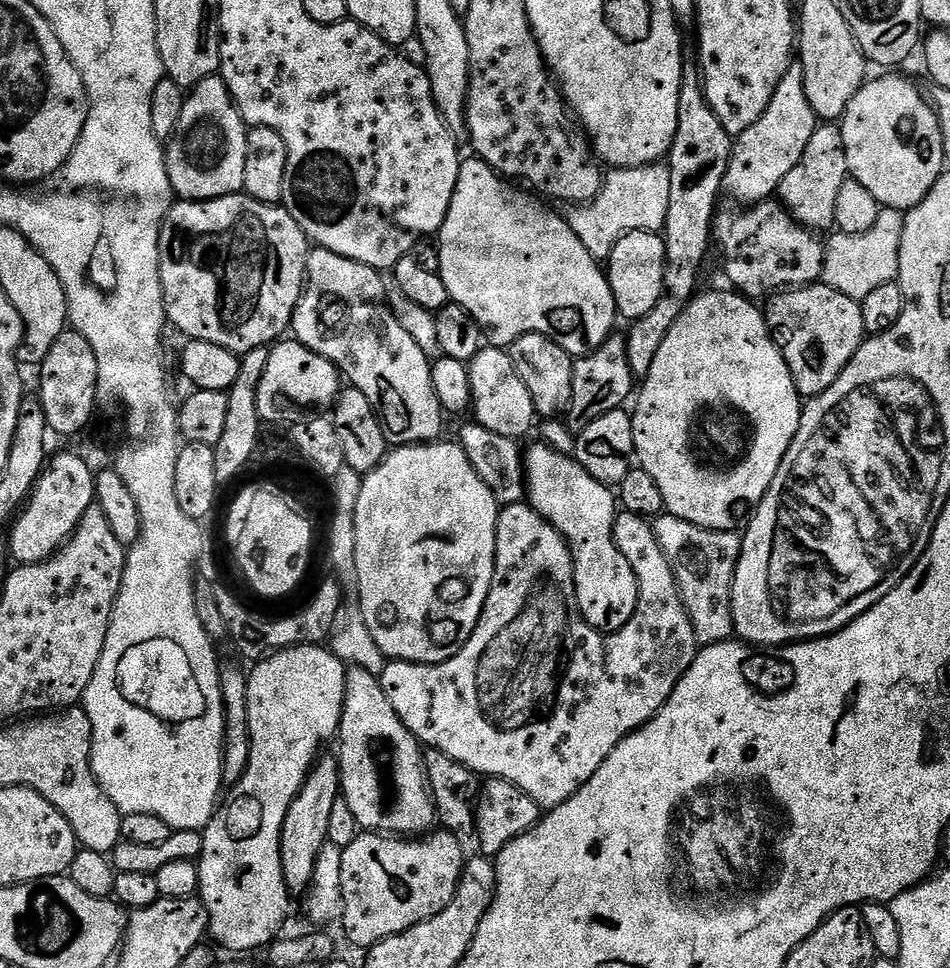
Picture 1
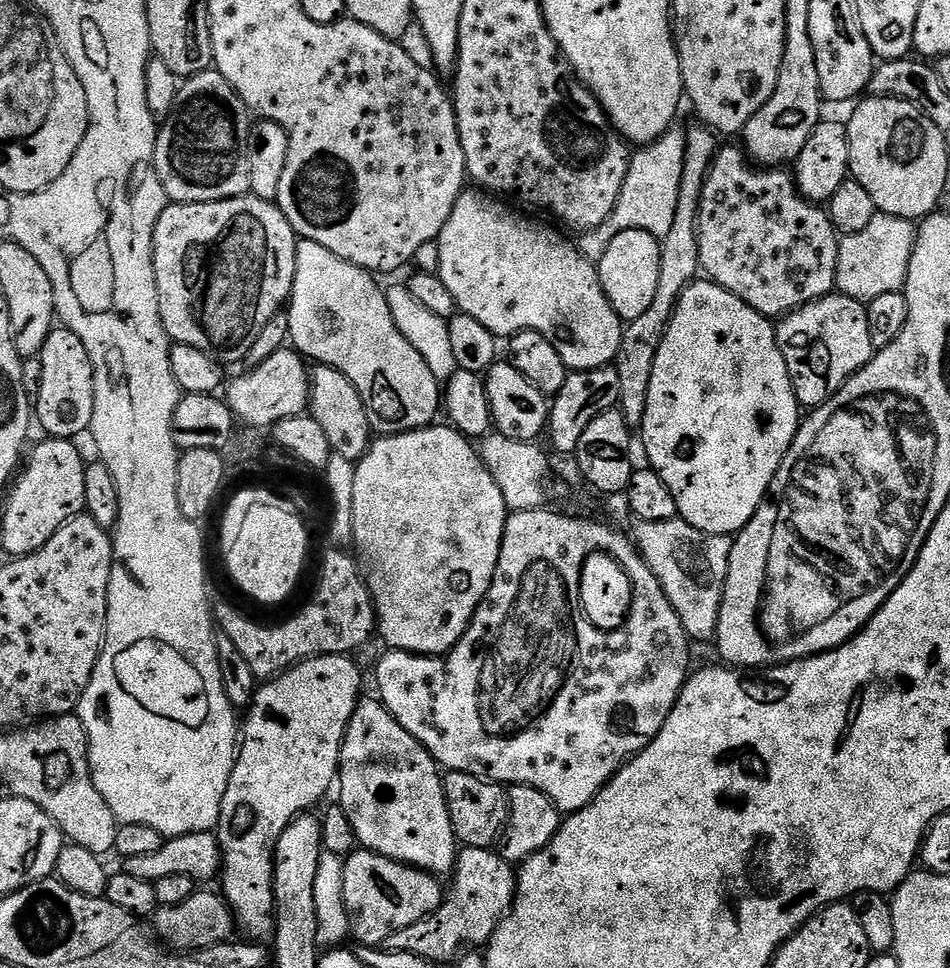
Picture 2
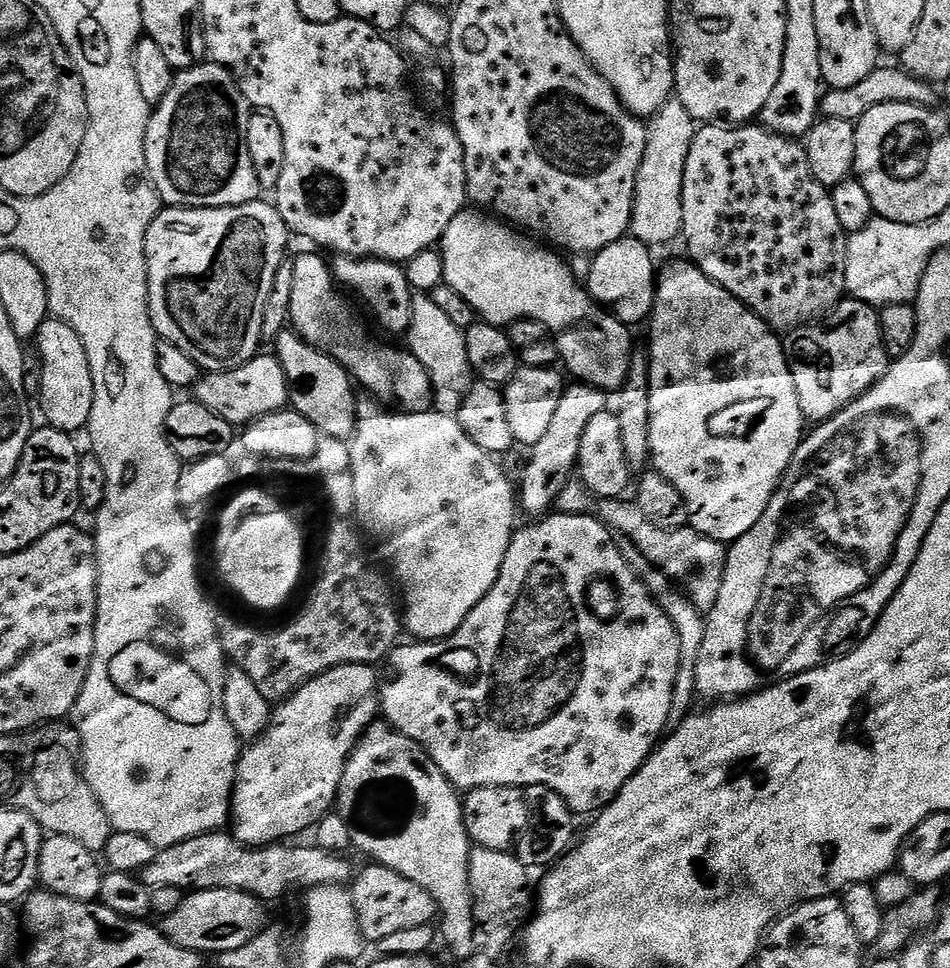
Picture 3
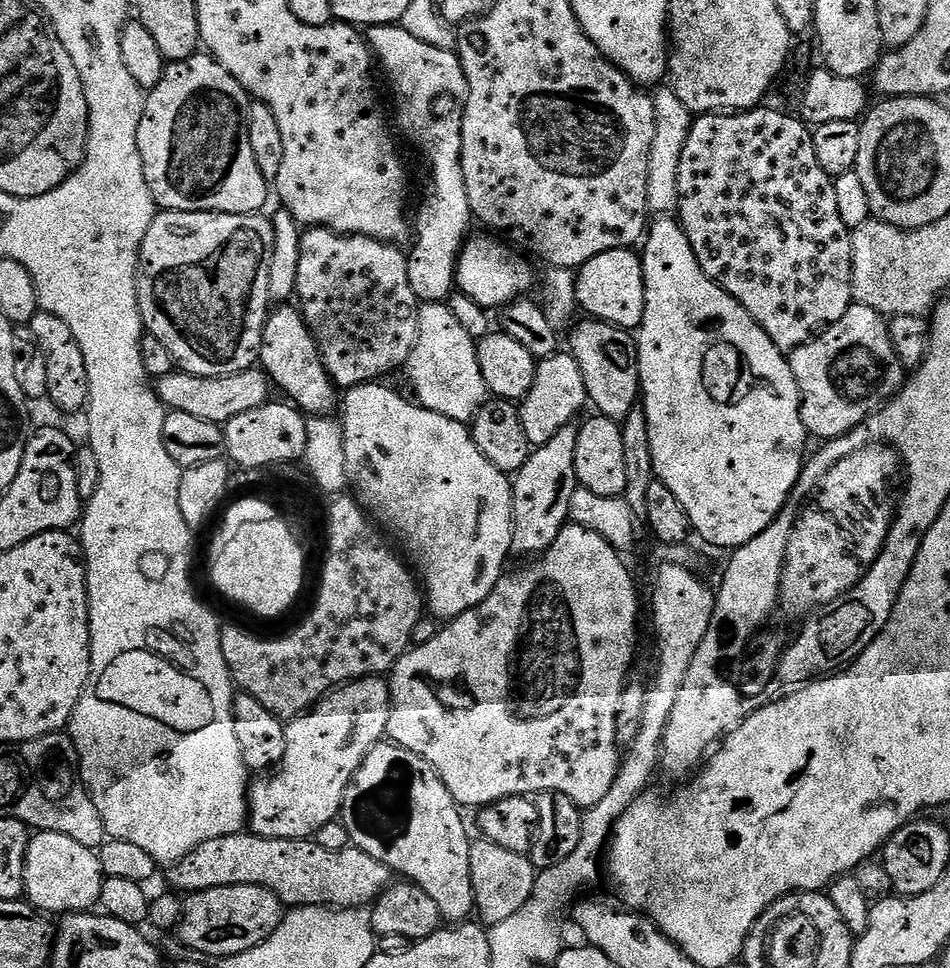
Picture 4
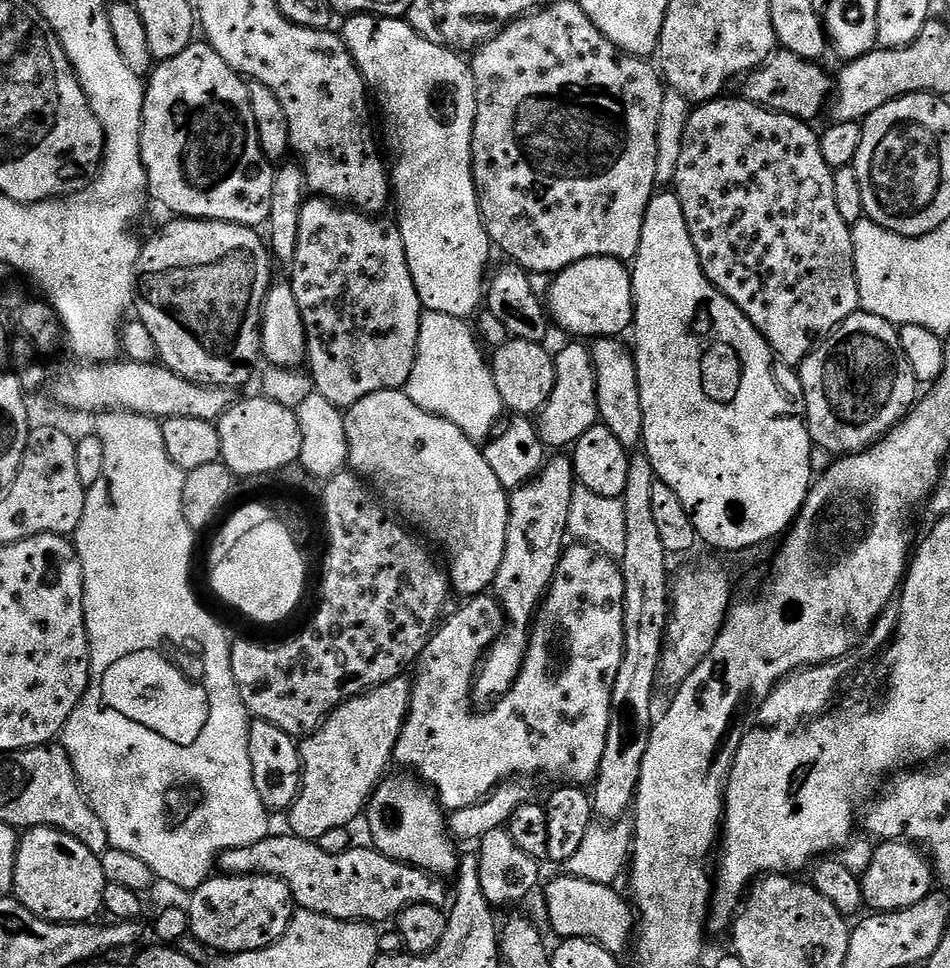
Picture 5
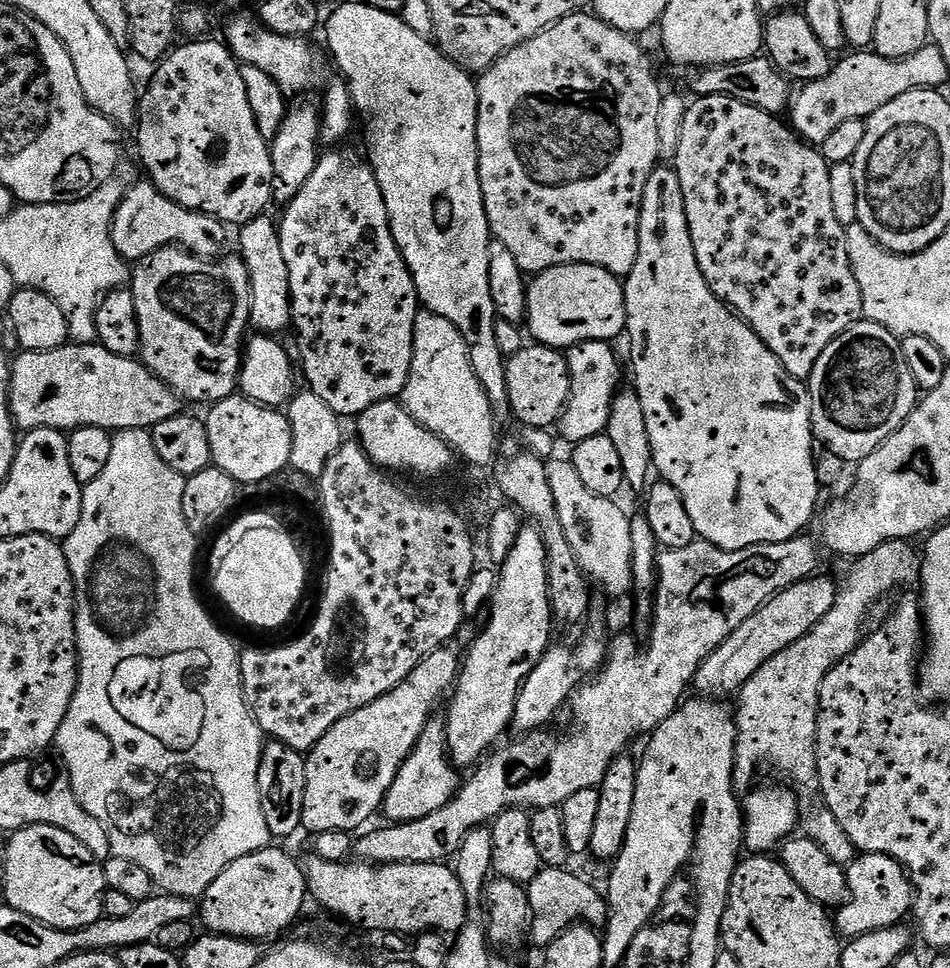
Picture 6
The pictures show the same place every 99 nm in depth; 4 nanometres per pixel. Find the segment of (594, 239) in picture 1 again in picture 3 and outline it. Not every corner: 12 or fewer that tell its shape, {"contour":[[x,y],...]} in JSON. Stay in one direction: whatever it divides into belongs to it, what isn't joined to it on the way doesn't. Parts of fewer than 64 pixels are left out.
{"contour":[[670,99],[647,123],[631,237],[683,231],[682,178],[697,123]]}

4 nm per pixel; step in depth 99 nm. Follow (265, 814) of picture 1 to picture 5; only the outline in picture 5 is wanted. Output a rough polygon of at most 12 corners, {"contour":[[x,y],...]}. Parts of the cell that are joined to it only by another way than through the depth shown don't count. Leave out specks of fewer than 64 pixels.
{"contour":[[407,675],[299,745],[291,835],[348,828],[393,763]]}

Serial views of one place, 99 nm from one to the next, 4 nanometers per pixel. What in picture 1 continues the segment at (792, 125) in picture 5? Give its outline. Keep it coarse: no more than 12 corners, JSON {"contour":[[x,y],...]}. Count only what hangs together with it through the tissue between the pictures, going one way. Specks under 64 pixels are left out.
{"contour":[[764,200],[717,211],[724,276],[764,302],[823,277],[825,241]]}

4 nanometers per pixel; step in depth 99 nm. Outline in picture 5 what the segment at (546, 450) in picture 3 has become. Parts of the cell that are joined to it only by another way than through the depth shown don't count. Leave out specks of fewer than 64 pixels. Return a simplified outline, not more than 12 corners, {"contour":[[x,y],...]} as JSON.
{"contour":[[567,455],[511,489],[492,588],[506,623],[476,670],[495,702],[526,658],[566,547]]}

